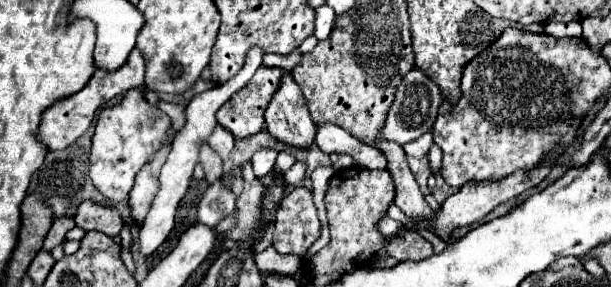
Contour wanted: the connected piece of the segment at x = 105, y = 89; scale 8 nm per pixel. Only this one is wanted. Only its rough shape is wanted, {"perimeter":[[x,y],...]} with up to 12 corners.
{"perimeter":[[138,49],[124,67],[94,71],[82,91],[42,115],[38,139],[66,149],[96,111],[144,83]]}

